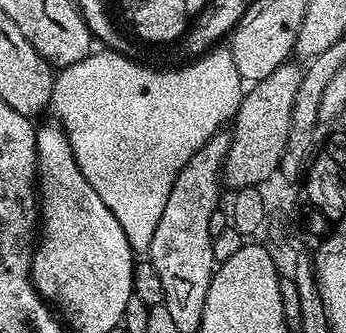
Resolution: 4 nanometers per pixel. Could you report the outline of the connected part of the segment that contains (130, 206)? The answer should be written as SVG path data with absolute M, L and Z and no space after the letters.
M100 48L78 64L63 67L55 75L51 113L56 113L55 121L68 134L82 176L86 176L90 188L98 192L102 204L114 212L114 220L122 224L122 232L126 232L133 252L146 252L150 248L154 228L158 228L158 220L162 220L166 196L170 196L177 172L223 127L220 126L223 122L228 124L235 119L242 97L242 79L238 68L234 68L231 49L220 49L208 50L181 70L151 70L127 58L127 53Z

